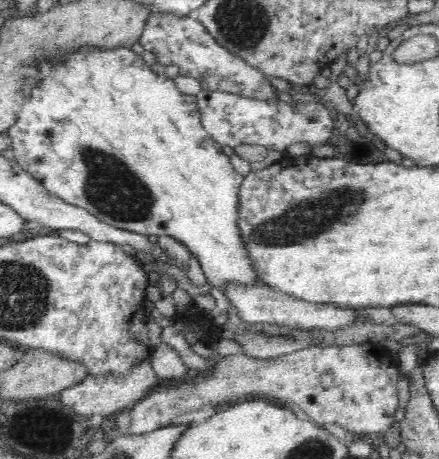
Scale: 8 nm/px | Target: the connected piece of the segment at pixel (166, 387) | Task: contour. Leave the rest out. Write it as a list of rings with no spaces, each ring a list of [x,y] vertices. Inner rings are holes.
[[[380,342],[333,346],[314,344],[276,358],[255,359],[246,354],[228,355],[216,362],[208,378],[196,384],[160,383],[160,389],[129,408],[132,418],[128,433],[144,434],[171,424],[173,418],[197,411],[204,404],[219,404],[238,396],[278,401],[295,407],[317,424],[335,424],[362,436],[387,431],[398,409],[399,365]]]

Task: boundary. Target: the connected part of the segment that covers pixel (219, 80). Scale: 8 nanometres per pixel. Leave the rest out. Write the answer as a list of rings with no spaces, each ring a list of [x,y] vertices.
[[[152,13],[146,21],[139,43],[145,50],[156,54],[155,59],[159,64],[164,67],[172,64],[179,66],[180,75],[197,78],[202,88],[258,100],[276,97],[273,85],[262,71],[218,44],[198,19],[190,18],[188,15]]]

